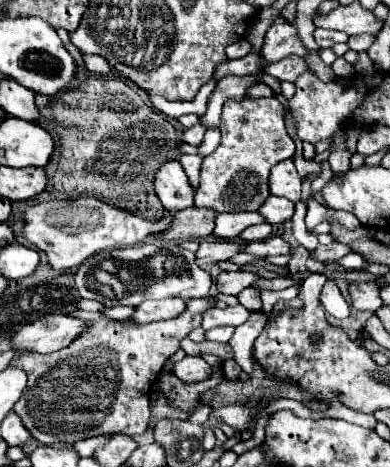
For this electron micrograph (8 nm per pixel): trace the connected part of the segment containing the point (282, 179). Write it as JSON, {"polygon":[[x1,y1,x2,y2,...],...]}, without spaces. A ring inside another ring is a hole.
{"polygon":[[292,158,272,168,270,172,270,194,272,196,284,196,296,204,300,200,300,188,302,188,302,178,298,176]]}

